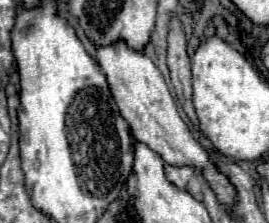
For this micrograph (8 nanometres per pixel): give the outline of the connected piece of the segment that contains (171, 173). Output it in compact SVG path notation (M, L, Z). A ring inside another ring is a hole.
M165 166L165 176L169 182L173 182L177 188L185 188L187 182L193 178L193 168L191 166Z

